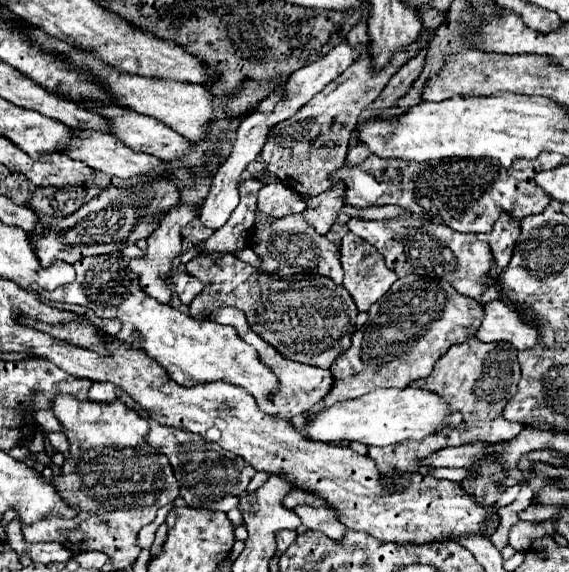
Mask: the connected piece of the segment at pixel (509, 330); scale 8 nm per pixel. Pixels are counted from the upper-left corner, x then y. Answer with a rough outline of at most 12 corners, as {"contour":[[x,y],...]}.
{"contour":[[499,300],[487,302],[475,334],[481,342],[537,344],[537,328]]}

